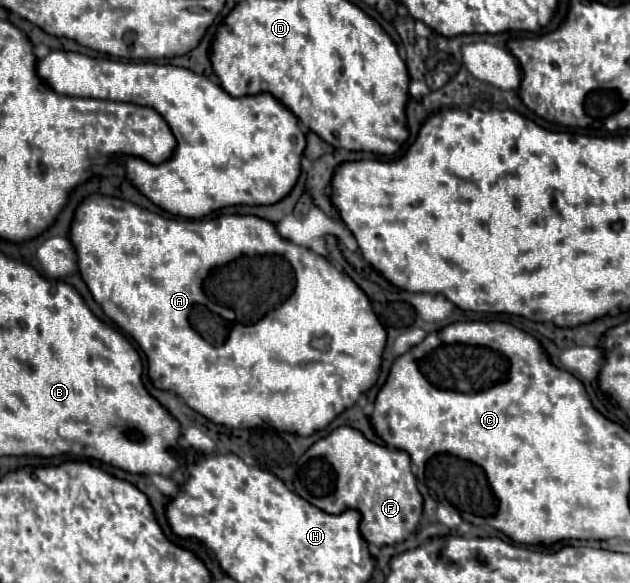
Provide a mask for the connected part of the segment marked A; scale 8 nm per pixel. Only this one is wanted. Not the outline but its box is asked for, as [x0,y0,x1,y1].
[70,195,386,437]

